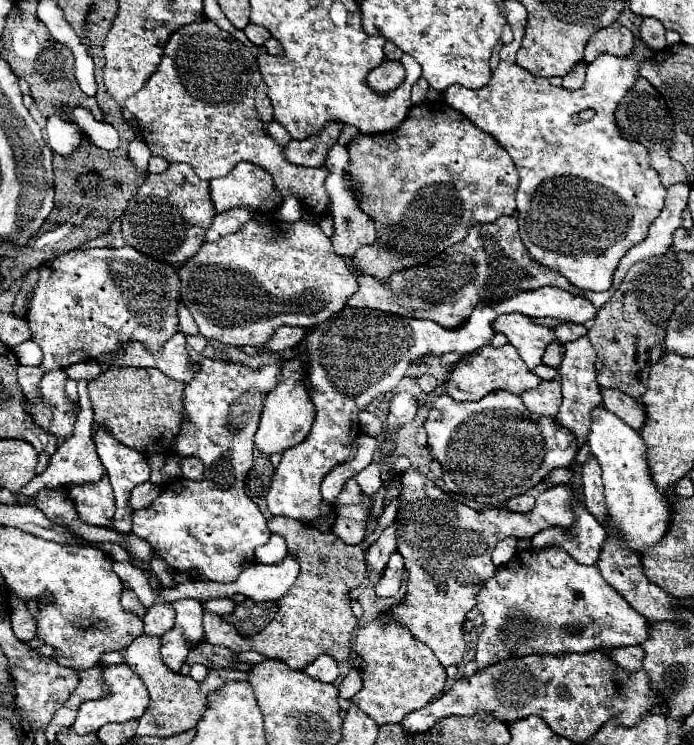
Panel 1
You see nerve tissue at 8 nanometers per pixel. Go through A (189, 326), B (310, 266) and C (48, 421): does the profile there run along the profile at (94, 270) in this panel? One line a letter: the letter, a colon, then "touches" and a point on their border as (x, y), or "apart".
A: touches (178, 317)
B: touches (180, 286)
C: touches (38, 385)

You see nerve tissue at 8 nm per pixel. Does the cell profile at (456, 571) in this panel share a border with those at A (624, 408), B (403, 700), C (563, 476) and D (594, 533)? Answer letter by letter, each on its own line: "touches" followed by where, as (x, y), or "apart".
A: apart
B: touches (415, 639)
C: touches (558, 484)
D: touches (559, 526)

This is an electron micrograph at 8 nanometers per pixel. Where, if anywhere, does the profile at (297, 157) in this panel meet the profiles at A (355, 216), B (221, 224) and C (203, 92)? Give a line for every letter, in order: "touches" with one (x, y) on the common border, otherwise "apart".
A: touches (327, 153)
B: apart
C: touches (298, 165)

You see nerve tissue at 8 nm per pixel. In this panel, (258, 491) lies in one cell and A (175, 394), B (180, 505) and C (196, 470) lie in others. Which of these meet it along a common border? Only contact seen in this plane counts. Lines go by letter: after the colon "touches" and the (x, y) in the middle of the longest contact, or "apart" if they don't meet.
A: apart
B: touches (251, 498)
C: apart

